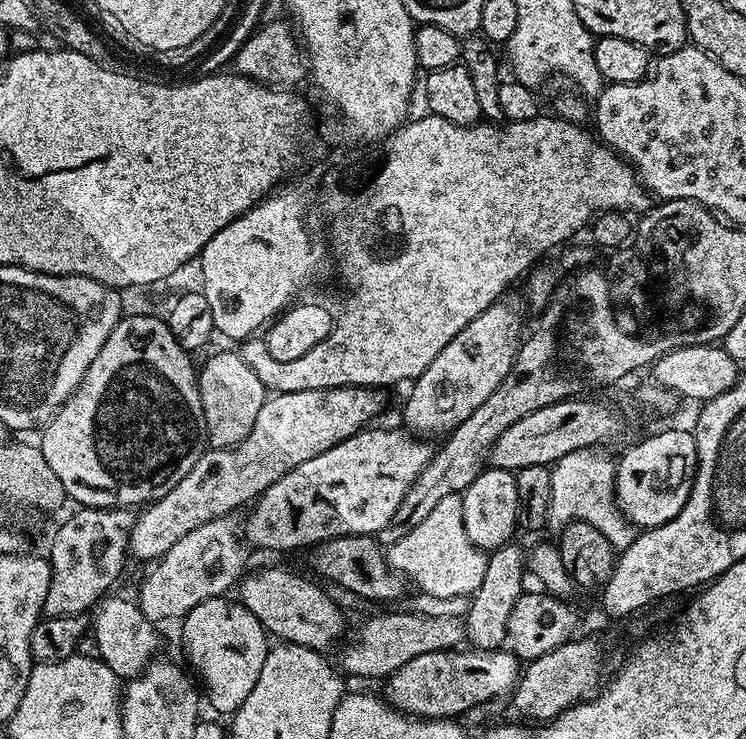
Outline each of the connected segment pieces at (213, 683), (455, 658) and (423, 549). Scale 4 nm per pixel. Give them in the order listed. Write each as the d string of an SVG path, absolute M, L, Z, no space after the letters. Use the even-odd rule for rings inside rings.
M232 598L207 600L194 606L194 610L183 616L182 625L184 624L184 652L188 655L193 668L191 671L198 680L200 675L199 683L202 685L207 707L209 704L216 712L235 714L242 702L246 702L250 690L254 690L254 682L258 682L262 662L266 662L270 647L270 636L264 631L262 622L258 622L258 618L254 618L254 614L250 614L244 604L228 599Z
M449 650L418 654L406 666L387 677L383 695L393 708L421 720L447 720L463 717L474 706L505 697L517 685L522 664L510 650Z
M446 494L446 498L442 498L442 502L438 502L433 512L418 526L414 526L414 530L398 538L398 542L387 545L386 555L389 568L400 573L411 587L413 584L417 593L434 598L458 598L459 596L471 598L482 584L488 562L485 549L474 546L474 542L470 542L466 534L464 498L461 494Z

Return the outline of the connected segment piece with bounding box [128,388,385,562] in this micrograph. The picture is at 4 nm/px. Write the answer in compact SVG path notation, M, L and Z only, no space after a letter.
M323 388L322 390L298 390L297 392L278 392L265 399L262 410L258 410L258 418L251 428L250 434L242 438L233 448L212 448L205 450L202 458L194 462L194 470L170 490L160 500L153 500L143 509L141 516L135 517L132 533L128 539L128 551L140 560L159 561L174 546L174 542L182 542L190 530L198 530L198 526L206 526L219 516L232 516L235 508L251 505L282 474L294 470L294 466L302 466L302 462L310 462L318 454L330 450L330 446L338 446L346 438L362 428L369 427L372 420L384 408L383 391L374 388Z

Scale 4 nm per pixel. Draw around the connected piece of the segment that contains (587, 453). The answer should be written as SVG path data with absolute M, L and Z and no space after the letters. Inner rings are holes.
M583 448L577 452L566 454L551 465L552 473L552 510L553 521L584 520L590 526L602 530L606 538L617 550L623 550L634 542L637 529L629 524L620 513L620 505L616 503L616 464L608 456L599 456L599 451Z

